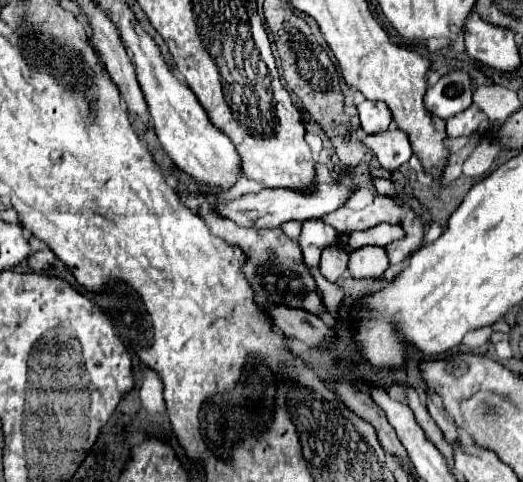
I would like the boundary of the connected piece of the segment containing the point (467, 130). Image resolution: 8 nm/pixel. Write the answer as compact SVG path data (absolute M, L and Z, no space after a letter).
M470 105L466 111L450 117L446 121L446 133L448 137L468 137L472 135L482 123L486 123L486 115L476 107L476 105Z

